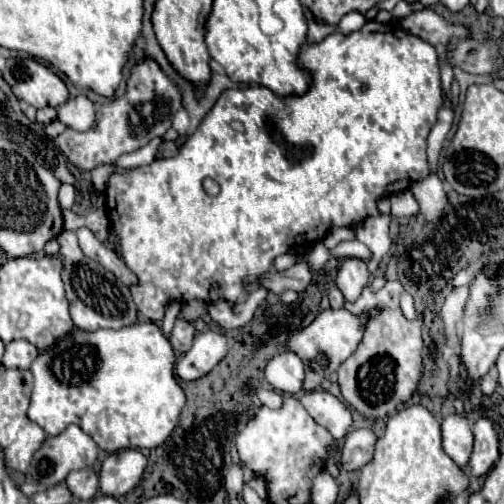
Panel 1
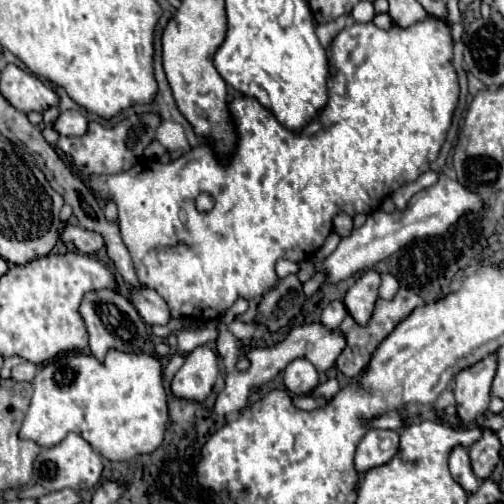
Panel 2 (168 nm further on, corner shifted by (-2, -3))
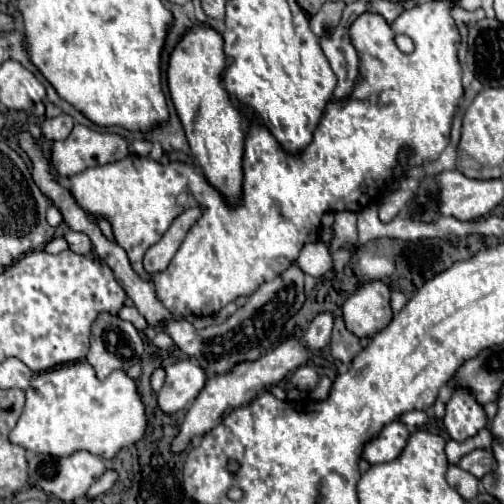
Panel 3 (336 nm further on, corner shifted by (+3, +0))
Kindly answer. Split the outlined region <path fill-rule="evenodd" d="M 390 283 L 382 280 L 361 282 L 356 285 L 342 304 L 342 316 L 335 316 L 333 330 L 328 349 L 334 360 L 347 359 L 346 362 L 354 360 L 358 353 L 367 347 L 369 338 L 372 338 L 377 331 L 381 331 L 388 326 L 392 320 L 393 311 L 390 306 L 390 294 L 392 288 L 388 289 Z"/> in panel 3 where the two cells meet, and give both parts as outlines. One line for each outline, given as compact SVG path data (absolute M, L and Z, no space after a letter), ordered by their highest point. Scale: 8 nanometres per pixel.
M382 280L361 282L356 285L342 304L341 313L346 328L358 337L372 338L388 326L393 311L390 306L390 283Z
M335 316L333 330L328 349L334 360L347 359L346 362L354 360L358 353L367 347L369 338L358 337L346 328L343 316Z

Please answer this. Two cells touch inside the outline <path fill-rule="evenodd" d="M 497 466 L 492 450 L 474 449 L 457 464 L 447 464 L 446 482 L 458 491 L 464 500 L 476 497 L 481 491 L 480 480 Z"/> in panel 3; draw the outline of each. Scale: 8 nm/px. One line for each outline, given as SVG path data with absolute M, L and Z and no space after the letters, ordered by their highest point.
M474 449L457 463L461 469L471 473L476 479L482 480L487 474L495 470L497 463L492 450Z
M447 464L445 476L446 482L456 489L464 500L473 499L481 491L479 479L461 469L458 464Z

